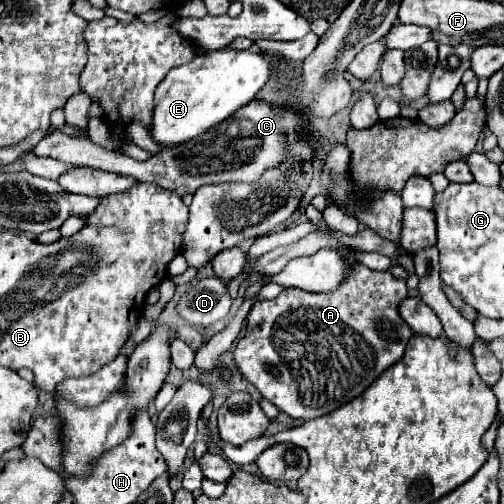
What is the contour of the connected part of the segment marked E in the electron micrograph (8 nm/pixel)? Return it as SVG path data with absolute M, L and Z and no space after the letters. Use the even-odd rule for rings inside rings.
M250 48L202 52L190 62L172 68L158 84L148 134L160 148L184 144L208 132L210 128L232 116L238 108L254 100L254 96L270 80L270 76L270 58L260 50Z

